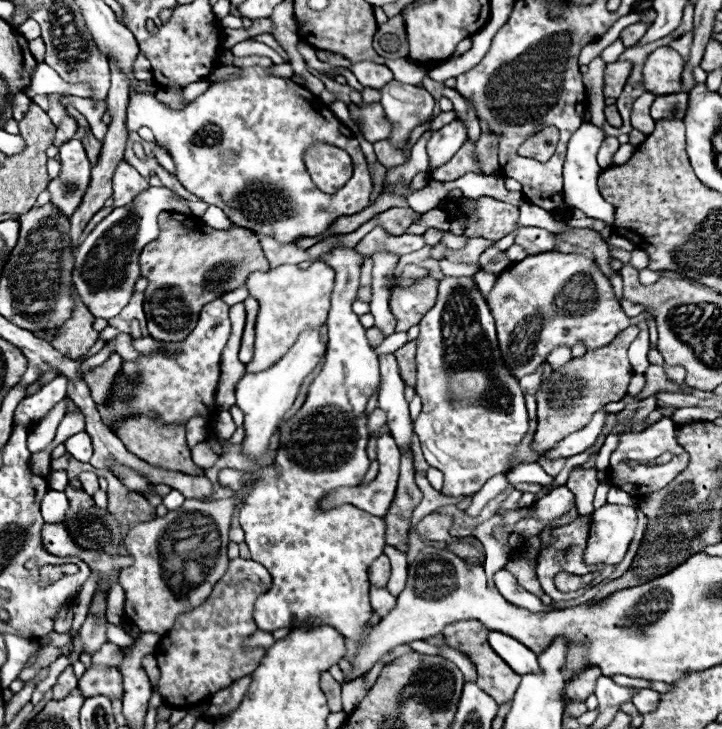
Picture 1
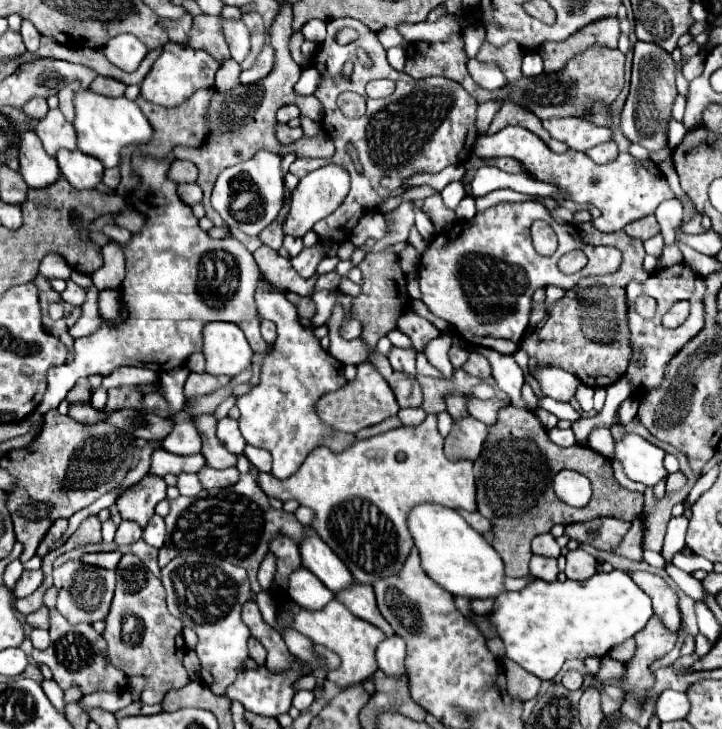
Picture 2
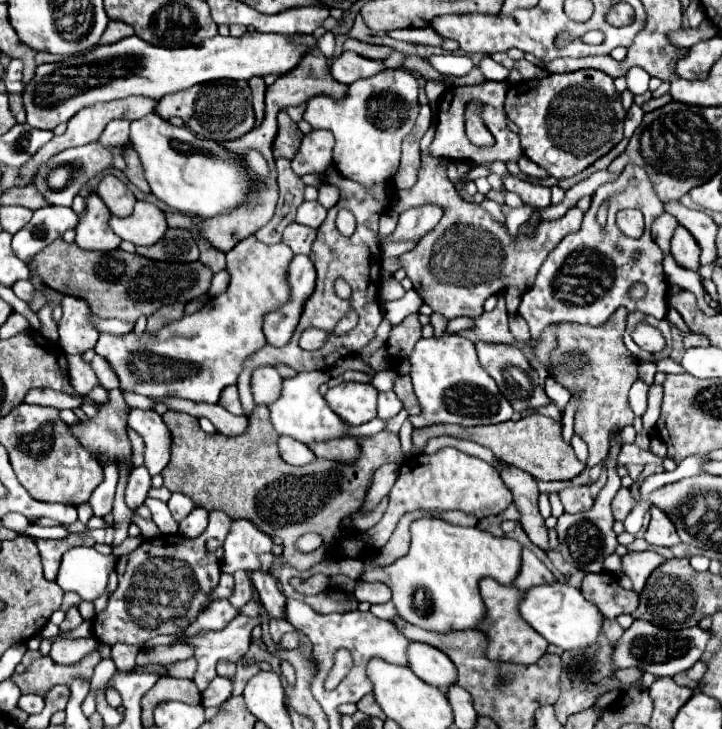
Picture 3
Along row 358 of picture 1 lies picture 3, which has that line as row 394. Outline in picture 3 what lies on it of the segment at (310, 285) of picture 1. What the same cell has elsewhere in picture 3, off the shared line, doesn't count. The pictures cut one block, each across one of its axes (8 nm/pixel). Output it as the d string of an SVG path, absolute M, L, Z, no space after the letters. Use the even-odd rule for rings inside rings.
M264 366L264 368L256 368L256 372L252 372L252 396L256 404L268 404L274 402L280 396L280 388L282 388L282 376L276 372L274 366Z

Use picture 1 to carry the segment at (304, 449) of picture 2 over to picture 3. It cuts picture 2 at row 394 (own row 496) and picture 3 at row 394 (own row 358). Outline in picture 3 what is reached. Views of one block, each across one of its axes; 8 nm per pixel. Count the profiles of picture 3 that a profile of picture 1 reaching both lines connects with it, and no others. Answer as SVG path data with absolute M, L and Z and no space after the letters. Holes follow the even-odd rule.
M342 382L330 388L324 396L332 412L336 412L348 426L360 426L376 418L378 390L372 384Z

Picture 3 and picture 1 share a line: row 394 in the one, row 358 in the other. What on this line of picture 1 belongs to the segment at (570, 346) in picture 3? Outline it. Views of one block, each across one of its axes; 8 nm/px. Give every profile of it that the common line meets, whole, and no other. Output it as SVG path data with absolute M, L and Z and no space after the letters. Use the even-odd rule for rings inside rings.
M628 326L624 332L620 332L620 336L616 336L616 340L612 340L612 344L598 350L588 350L584 356L572 358L568 364L558 368L558 372L556 370L552 372L550 380L542 384L542 388L536 394L538 430L534 434L534 444L532 444L534 452L542 454L548 448L554 448L558 440L584 428L592 420L592 414L598 408L624 398L628 390L628 380L632 378L632 372L634 372L628 362L626 350L630 342L636 338L636 334L638 334L638 328Z

